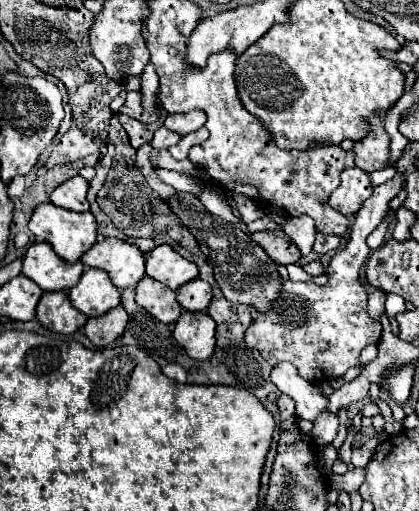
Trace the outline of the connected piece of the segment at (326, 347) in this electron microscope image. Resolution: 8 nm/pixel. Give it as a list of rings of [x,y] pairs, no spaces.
[[[397,173],[391,181],[379,185],[373,189],[373,195],[363,203],[363,209],[359,209],[359,213],[355,215],[355,223],[351,227],[347,245],[337,251],[327,267],[327,283],[325,285],[315,285],[315,283],[295,283],[295,281],[281,281],[281,295],[279,299],[271,305],[271,309],[267,313],[257,313],[257,319],[249,325],[247,333],[245,333],[245,343],[253,349],[257,349],[261,353],[261,357],[271,363],[273,367],[279,365],[281,361],[289,361],[297,367],[299,375],[311,383],[317,381],[329,381],[329,379],[337,379],[343,377],[343,373],[357,365],[357,357],[361,353],[363,347],[367,345],[377,345],[379,337],[381,337],[381,323],[371,319],[367,313],[367,293],[365,289],[359,285],[357,277],[361,271],[361,265],[365,263],[365,259],[369,257],[371,249],[367,247],[365,239],[367,235],[385,219],[387,211],[389,211],[389,201],[401,191],[403,179]]]

